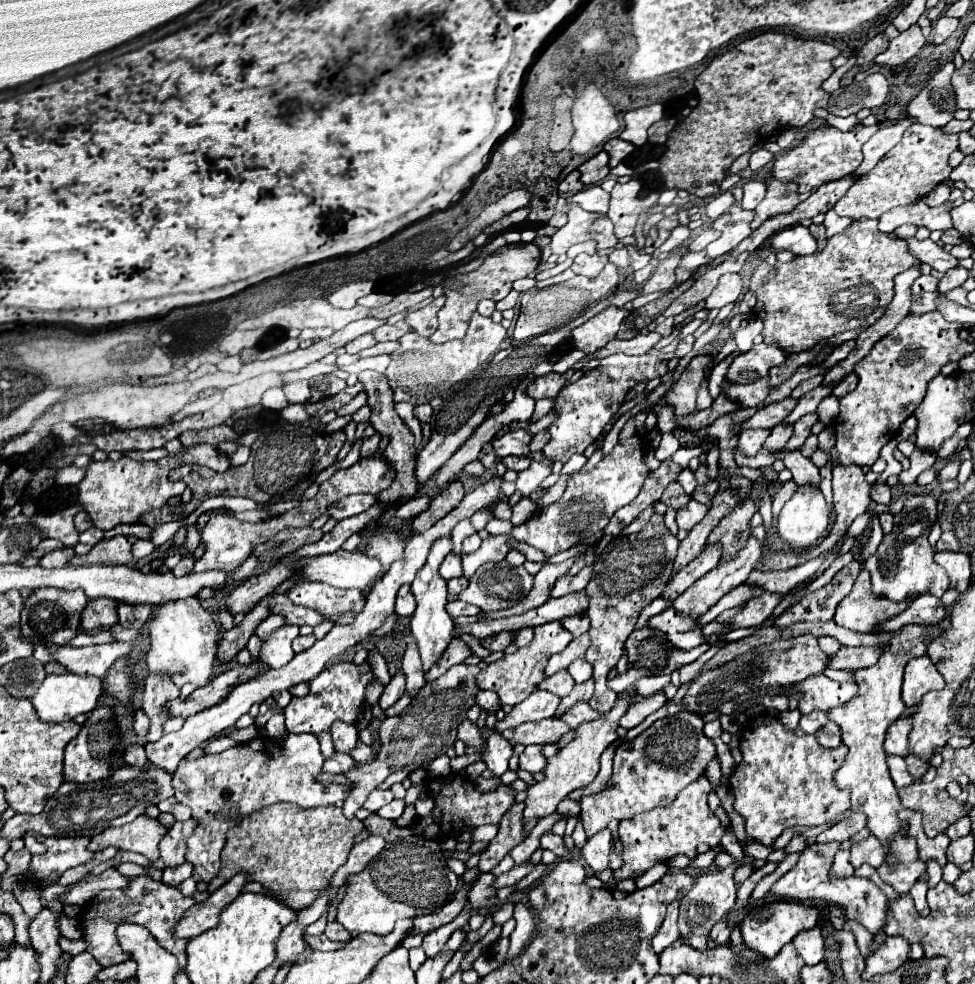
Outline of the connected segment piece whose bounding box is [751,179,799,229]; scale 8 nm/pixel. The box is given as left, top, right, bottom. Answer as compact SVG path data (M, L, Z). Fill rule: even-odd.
M771 179L767 185L765 199L755 207L755 219L751 221L751 227L757 229L763 225L767 217L777 213L789 213L797 205L799 205L797 183L781 183L779 179Z

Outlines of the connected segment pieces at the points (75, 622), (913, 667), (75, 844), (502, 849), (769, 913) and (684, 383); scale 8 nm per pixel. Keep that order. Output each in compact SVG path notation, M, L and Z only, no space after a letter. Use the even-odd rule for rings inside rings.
M37 589L21 611L21 633L29 639L39 639L49 645L69 645L81 625L81 611L87 605L83 591L61 591L61 589Z
M927 655L915 657L907 663L903 677L903 701L907 707L915 707L927 691L943 687L943 675L937 671L937 667L931 663Z
M41 837L39 839L45 843L47 853L43 855L33 855L31 861L31 871L33 877L31 881L37 885L45 885L45 879L49 873L63 873L71 867L87 863L93 853L87 849L89 839L87 837Z
M515 803L503 815L497 837L481 853L479 871L491 871L515 845L519 845L525 839L525 835L523 835L523 809L525 809L523 803Z
M787 901L763 903L759 907L753 907L745 915L745 919L741 923L743 943L745 943L745 947L757 951L765 959L773 959L773 955L777 955L787 943L791 943L795 935L799 935L801 931L813 929L815 923L817 923L817 909L813 909L813 907L803 907L797 903L787 903Z
M699 355L691 359L691 363L685 367L681 379L673 385L673 389L667 393L667 403L673 405L675 413L681 415L691 415L697 411L697 393L699 385L705 375L705 367L711 363L711 355Z

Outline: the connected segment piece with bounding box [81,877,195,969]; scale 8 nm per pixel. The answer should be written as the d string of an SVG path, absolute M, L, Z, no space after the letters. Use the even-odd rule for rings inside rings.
M133 877L129 879L129 887L125 891L99 891L97 897L91 899L91 905L85 907L87 911L81 915L81 929L83 929L83 941L87 943L87 953L91 953L101 967L109 967L115 963L121 963L129 959L125 951L121 951L119 939L115 935L117 927L121 923L137 923L149 929L149 933L163 945L167 951L171 951L179 959L179 967L185 967L185 945L187 939L177 939L173 935L177 923L181 921L183 913L195 905L193 897L185 897L177 887L163 885L159 881L151 881L149 877Z

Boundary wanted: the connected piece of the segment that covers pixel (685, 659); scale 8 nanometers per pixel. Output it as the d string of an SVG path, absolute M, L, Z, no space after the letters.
M699 645L697 649L691 649L691 651L681 651L681 649L673 649L671 651L671 655L669 655L669 661L667 661L667 667L663 669L663 673L673 673L675 669L679 669L679 667L683 667L683 665L687 665L687 663L691 663L691 661L695 661L701 653L705 653L709 649L709 645Z

